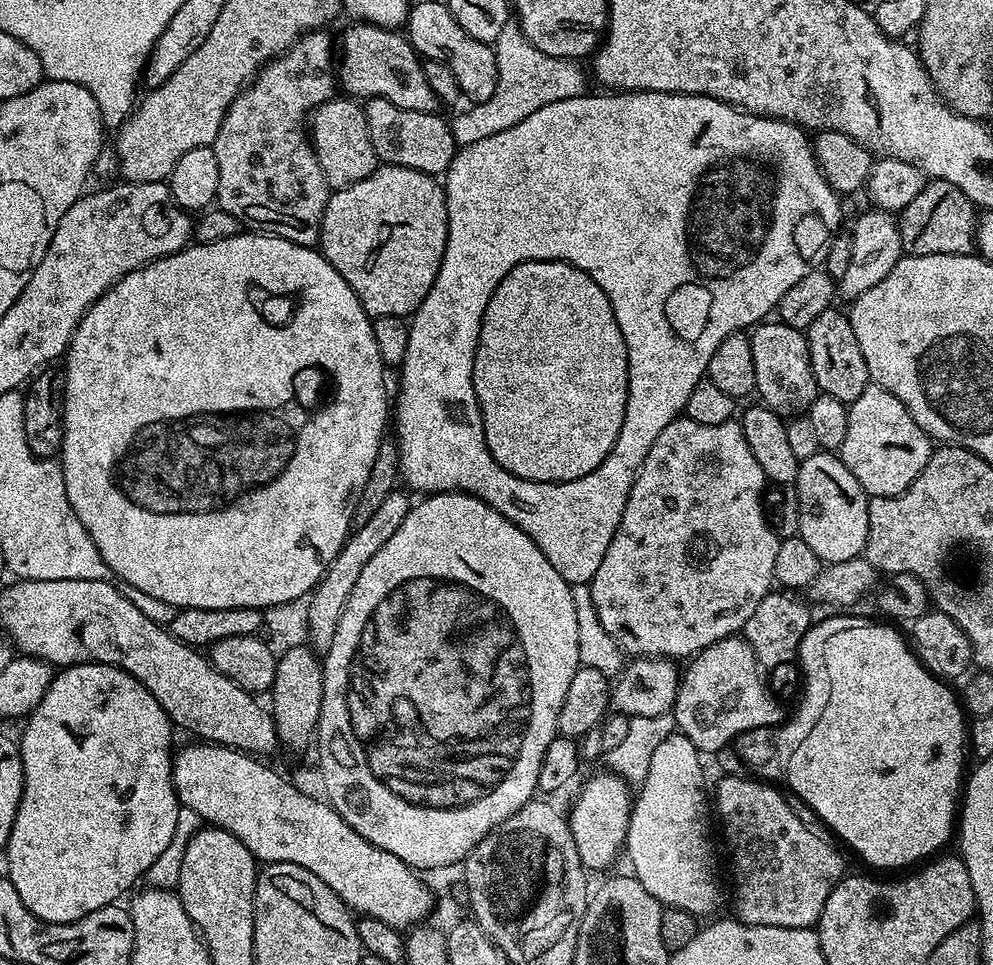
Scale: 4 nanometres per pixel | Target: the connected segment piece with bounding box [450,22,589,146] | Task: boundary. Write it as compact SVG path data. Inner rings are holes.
M509 22L506 26L502 26L502 34L498 34L494 51L498 66L498 86L494 86L494 94L490 94L490 98L486 98L486 102L473 103L468 106L472 108L458 113L454 118L451 117L452 133L457 145L482 142L482 138L490 138L490 134L510 130L510 126L518 126L518 122L522 122L522 118L530 118L530 114L534 114L534 110L538 110L542 106L550 106L550 102L562 102L566 98L585 95L587 88L584 87L587 86L589 77L586 72L586 77L584 77L583 70L579 68L581 65L574 60L563 60L561 56L542 54L542 50L538 50L532 45L530 38L526 38L526 34L522 34L520 25L515 22Z

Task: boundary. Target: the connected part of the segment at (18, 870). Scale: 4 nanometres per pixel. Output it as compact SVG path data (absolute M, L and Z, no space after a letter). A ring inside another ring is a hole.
M73 664L70 668L60 668L55 673L38 706L23 721L24 733L18 736L20 761L24 767L24 793L20 795L20 805L8 835L6 851L8 854L8 880L18 890L18 898L35 916L51 924L69 924L94 910L104 908L107 904L116 904L119 896L135 882L143 877L148 868L170 846L170 838L174 838L174 830L181 823L182 805L176 799L176 788L172 784L172 732L174 725L158 706L158 698L120 668L109 664Z

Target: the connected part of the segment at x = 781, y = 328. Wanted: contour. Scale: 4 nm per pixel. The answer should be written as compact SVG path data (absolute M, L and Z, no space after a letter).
M761 322L751 329L754 350L755 395L761 396L763 407L785 418L807 413L818 395L814 370L810 366L807 335L799 327L783 322Z

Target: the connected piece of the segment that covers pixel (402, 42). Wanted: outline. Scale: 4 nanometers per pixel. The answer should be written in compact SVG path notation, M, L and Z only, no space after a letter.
M356 22L344 32L344 45L338 48L338 84L344 88L349 97L359 98L367 102L374 98L382 98L386 102L394 102L402 110L415 112L436 112L441 107L440 99L430 90L430 82L426 82L426 74L421 57L418 55L407 35L391 28L380 28L377 24Z

